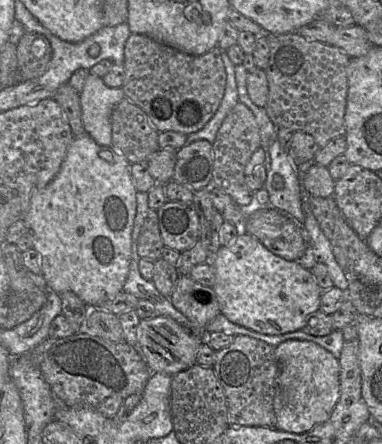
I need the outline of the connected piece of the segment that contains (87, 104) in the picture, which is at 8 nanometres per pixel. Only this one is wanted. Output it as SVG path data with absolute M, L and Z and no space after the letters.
M89 74L79 92L81 120L86 134L98 145L111 146L111 113L124 97L121 88L107 87L102 78Z

